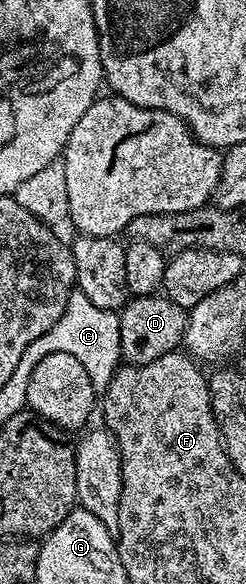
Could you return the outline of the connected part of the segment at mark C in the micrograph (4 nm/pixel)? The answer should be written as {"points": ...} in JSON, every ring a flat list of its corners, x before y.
{"points":[[78,289,72,290,67,298,66,307,61,317,48,333,35,338,29,343,35,345,37,360,44,360,51,353,69,353,76,357,89,375,91,384,97,393,106,392,109,381,118,371,122,355,120,353,120,323,116,312,101,309]]}

